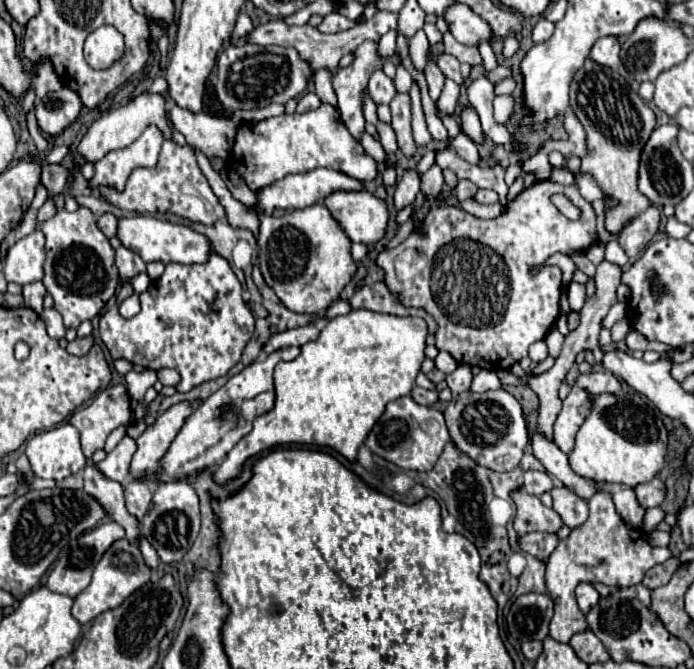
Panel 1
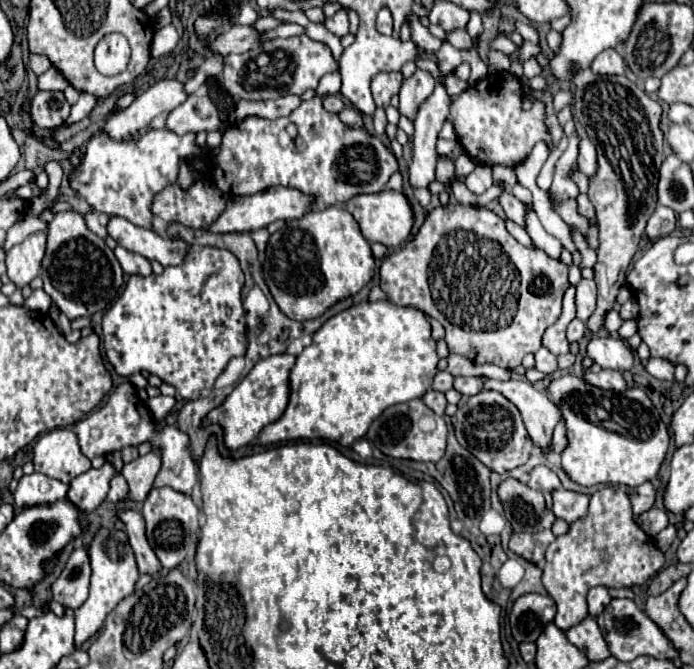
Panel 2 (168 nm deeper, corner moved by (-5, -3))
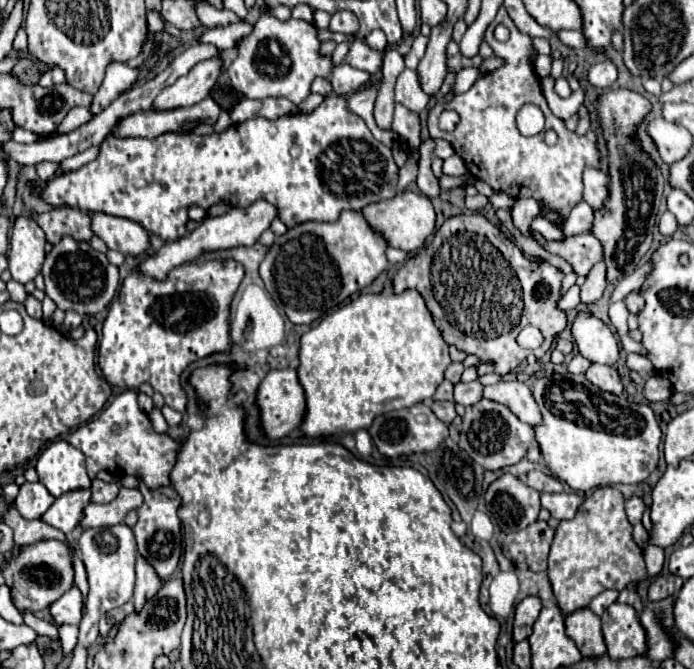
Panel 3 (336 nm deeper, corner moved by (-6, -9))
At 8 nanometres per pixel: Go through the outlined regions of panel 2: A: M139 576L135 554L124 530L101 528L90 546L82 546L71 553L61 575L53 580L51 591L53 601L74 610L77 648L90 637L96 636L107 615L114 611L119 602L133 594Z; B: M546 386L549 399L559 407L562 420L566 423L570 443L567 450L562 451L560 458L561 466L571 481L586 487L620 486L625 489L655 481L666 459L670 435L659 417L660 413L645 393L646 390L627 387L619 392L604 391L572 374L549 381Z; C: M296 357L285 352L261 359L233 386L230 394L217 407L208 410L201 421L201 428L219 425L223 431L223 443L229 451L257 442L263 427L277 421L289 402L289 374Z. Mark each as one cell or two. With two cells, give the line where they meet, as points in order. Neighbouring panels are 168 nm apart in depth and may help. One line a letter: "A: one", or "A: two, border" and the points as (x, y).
A: two, border (89, 546), (88, 554), (91, 572), (88, 594), (86, 599), (74, 610)
B: one
C: one

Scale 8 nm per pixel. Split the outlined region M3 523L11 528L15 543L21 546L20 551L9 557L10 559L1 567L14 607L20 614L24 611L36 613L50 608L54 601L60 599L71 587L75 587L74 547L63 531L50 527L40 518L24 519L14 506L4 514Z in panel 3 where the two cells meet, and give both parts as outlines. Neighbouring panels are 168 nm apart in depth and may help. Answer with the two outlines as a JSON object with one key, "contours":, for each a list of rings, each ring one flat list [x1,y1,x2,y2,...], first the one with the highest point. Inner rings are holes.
{"contours":[[[11,506,11,509,4,514,3,523,8,528,11,528,13,538,17,545,29,545,29,543,35,543,36,541,47,538,58,539,66,543,66,545,72,546,63,531,50,527,47,523,43,523,40,518,33,520,24,519,14,506]],[[47,539,29,543,20,547,16,555,9,557,2,568,5,585,10,589,14,607,20,614,24,611,32,613,41,612,50,608,50,605,57,601,75,587,75,568,73,564,74,547,58,539]]]}

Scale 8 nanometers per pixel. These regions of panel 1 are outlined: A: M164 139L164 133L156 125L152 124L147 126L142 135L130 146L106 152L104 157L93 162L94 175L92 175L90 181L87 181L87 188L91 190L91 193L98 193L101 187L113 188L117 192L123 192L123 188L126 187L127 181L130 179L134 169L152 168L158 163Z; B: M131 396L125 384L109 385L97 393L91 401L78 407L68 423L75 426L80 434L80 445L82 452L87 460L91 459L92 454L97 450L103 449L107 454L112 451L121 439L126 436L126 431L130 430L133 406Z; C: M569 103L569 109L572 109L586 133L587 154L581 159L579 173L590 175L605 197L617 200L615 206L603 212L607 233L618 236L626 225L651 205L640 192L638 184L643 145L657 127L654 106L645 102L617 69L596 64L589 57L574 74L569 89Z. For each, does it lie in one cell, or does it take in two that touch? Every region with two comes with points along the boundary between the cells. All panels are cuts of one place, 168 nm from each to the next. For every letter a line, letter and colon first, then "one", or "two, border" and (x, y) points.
A: one
B: two, border (129, 427), (126, 424), (118, 425), (105, 439), (103, 448)
C: one

